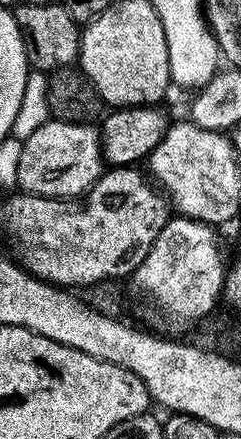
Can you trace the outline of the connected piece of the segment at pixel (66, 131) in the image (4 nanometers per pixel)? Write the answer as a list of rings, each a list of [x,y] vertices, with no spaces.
[[[50,118],[22,142],[17,187],[26,195],[76,199],[93,186],[102,170],[98,128],[88,123],[64,123],[62,119]]]

